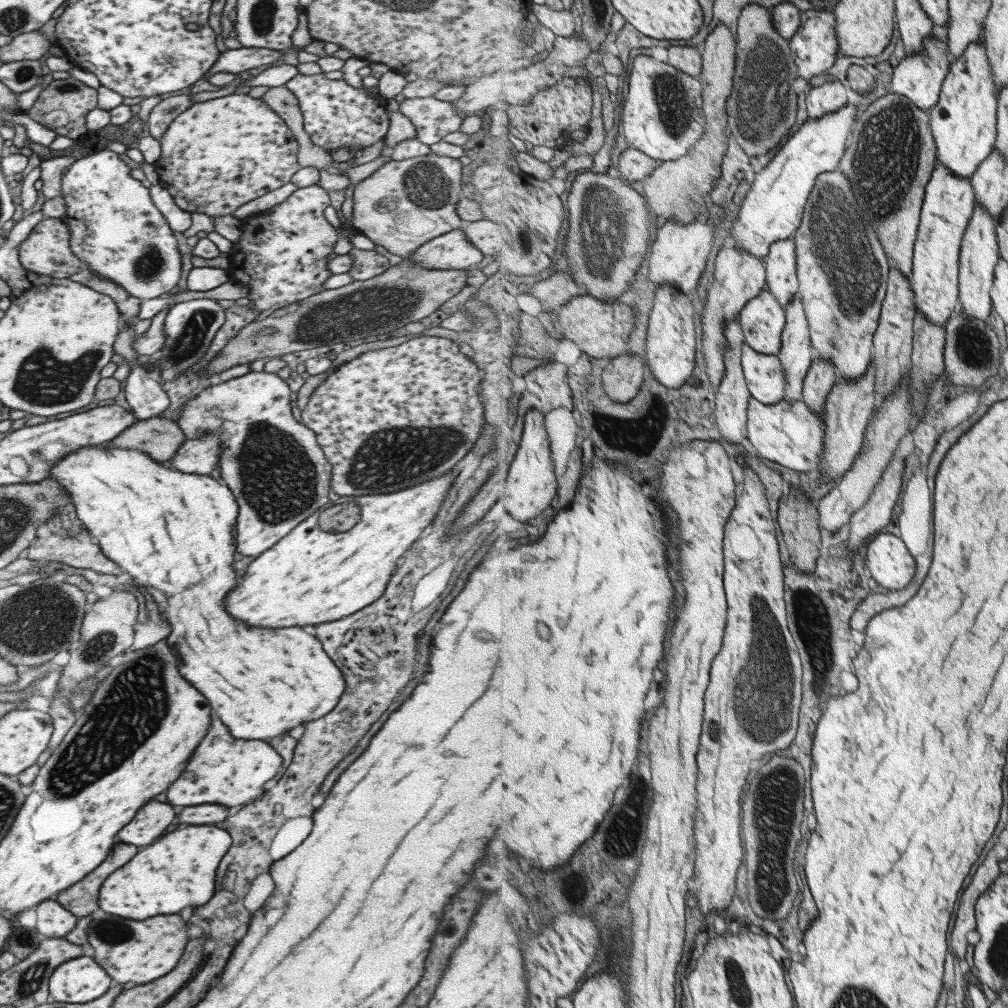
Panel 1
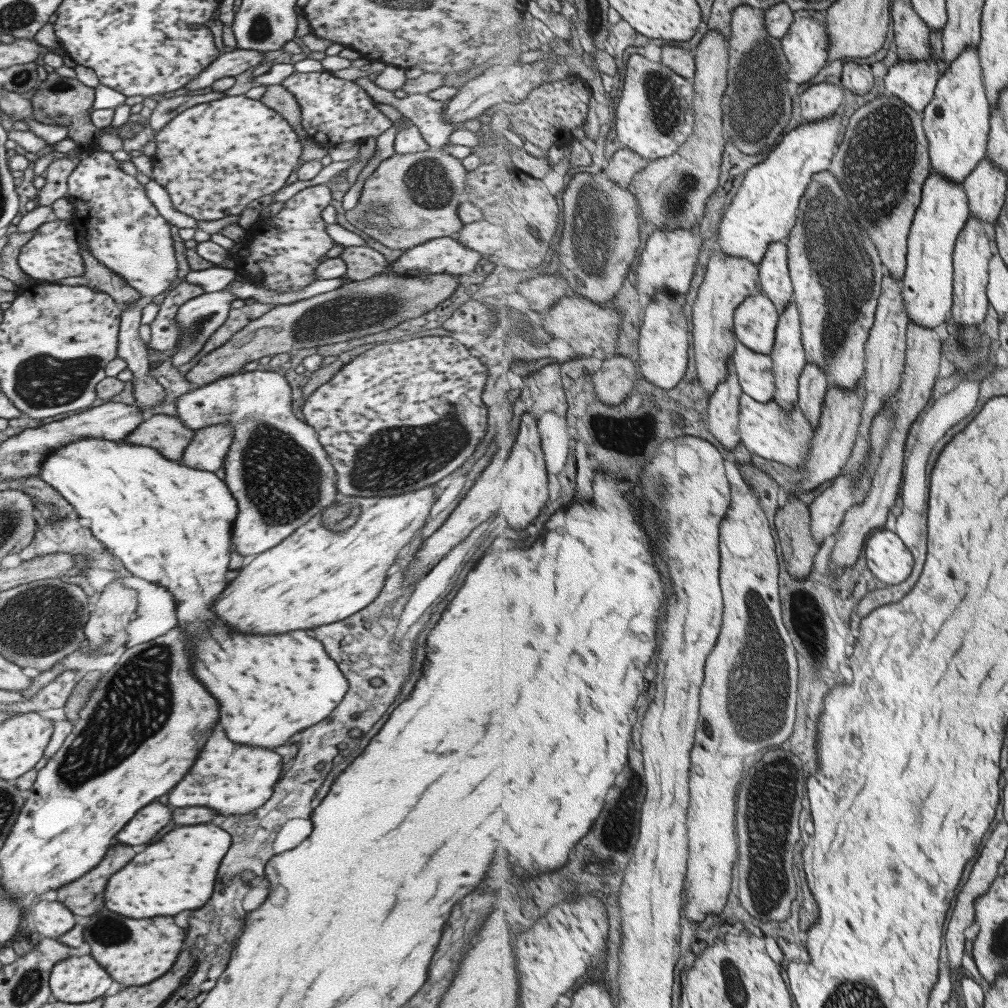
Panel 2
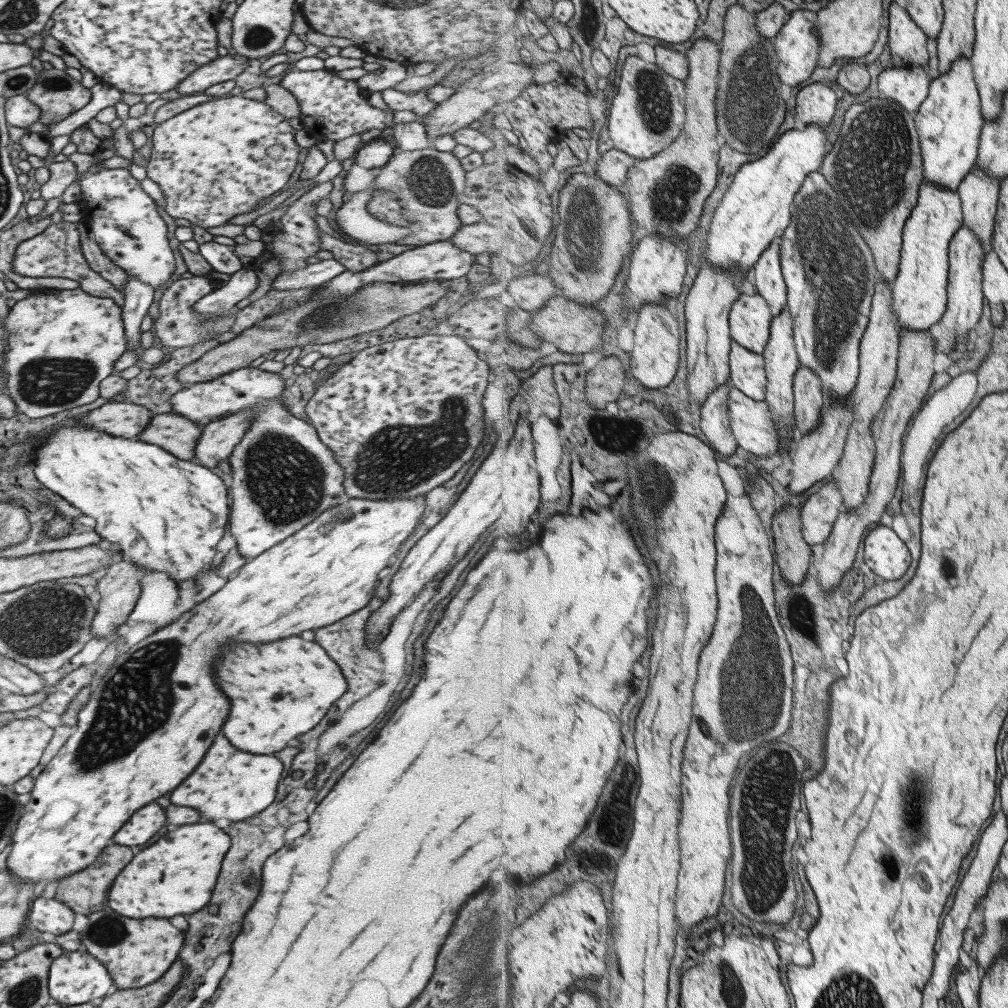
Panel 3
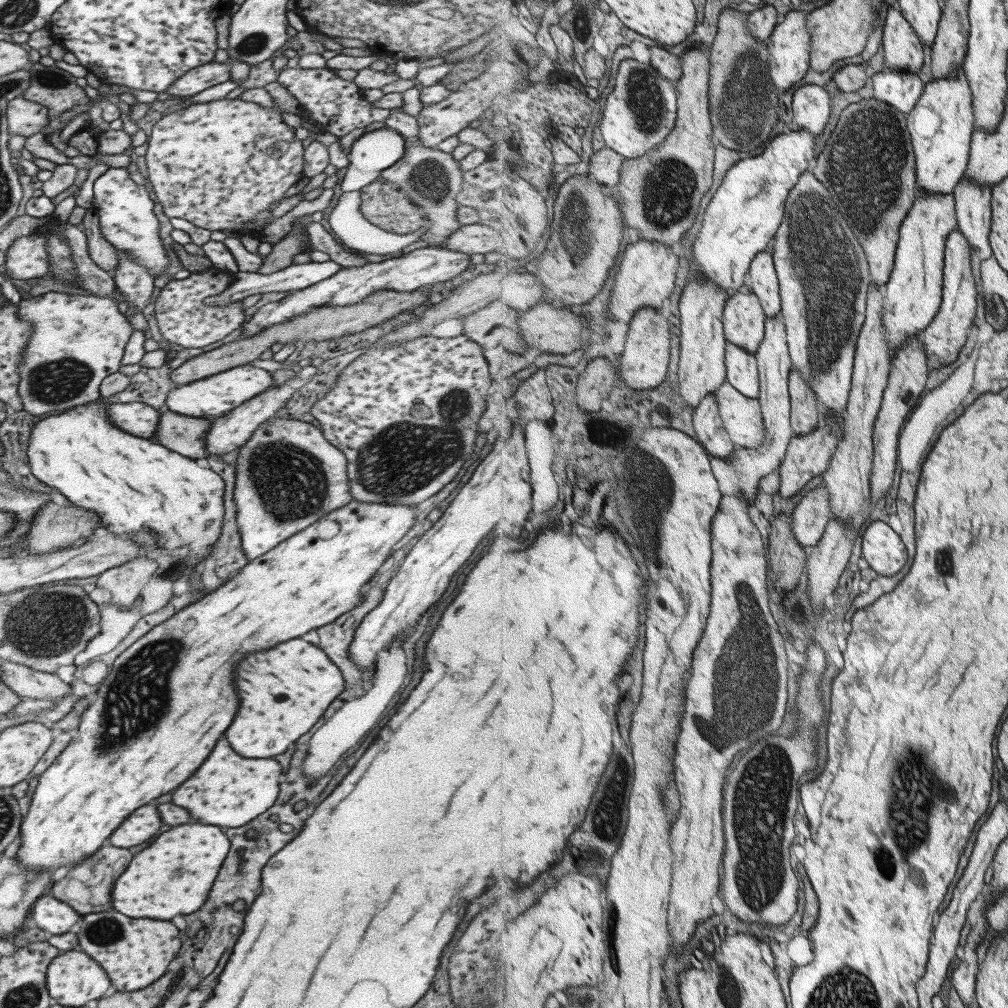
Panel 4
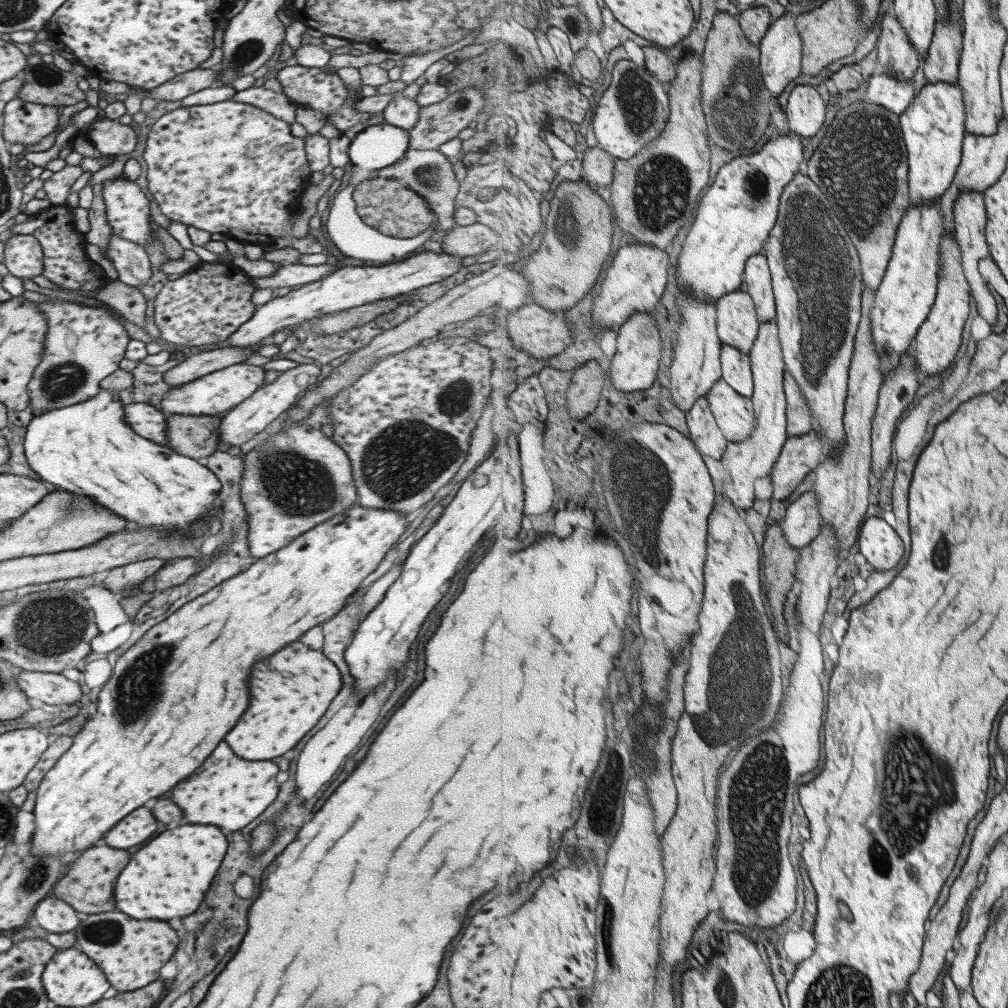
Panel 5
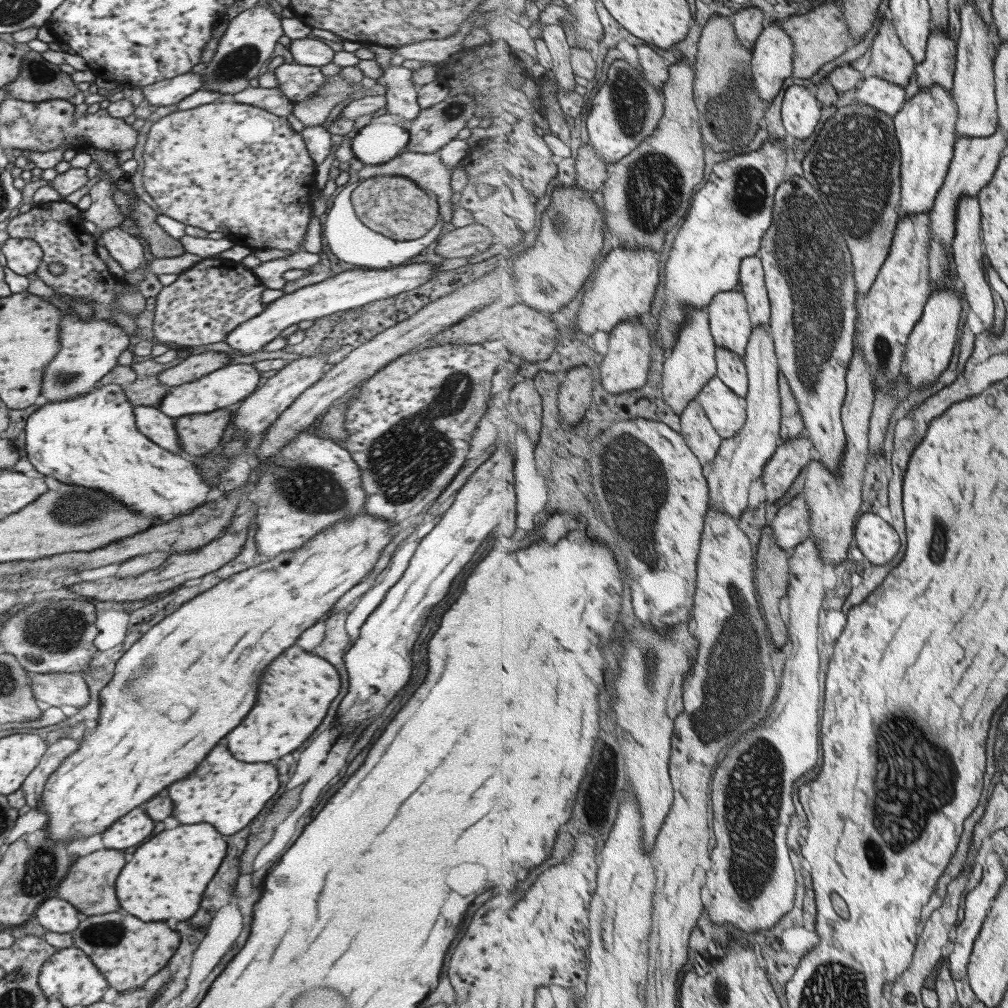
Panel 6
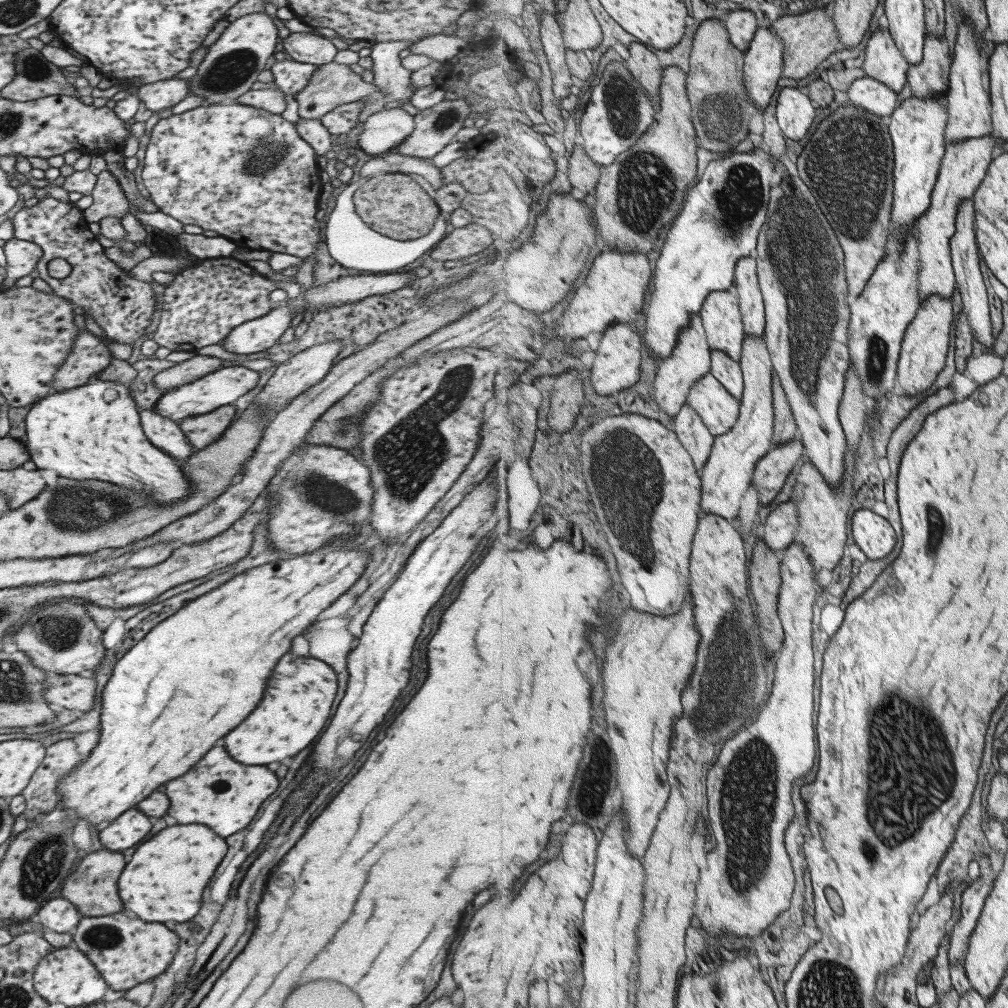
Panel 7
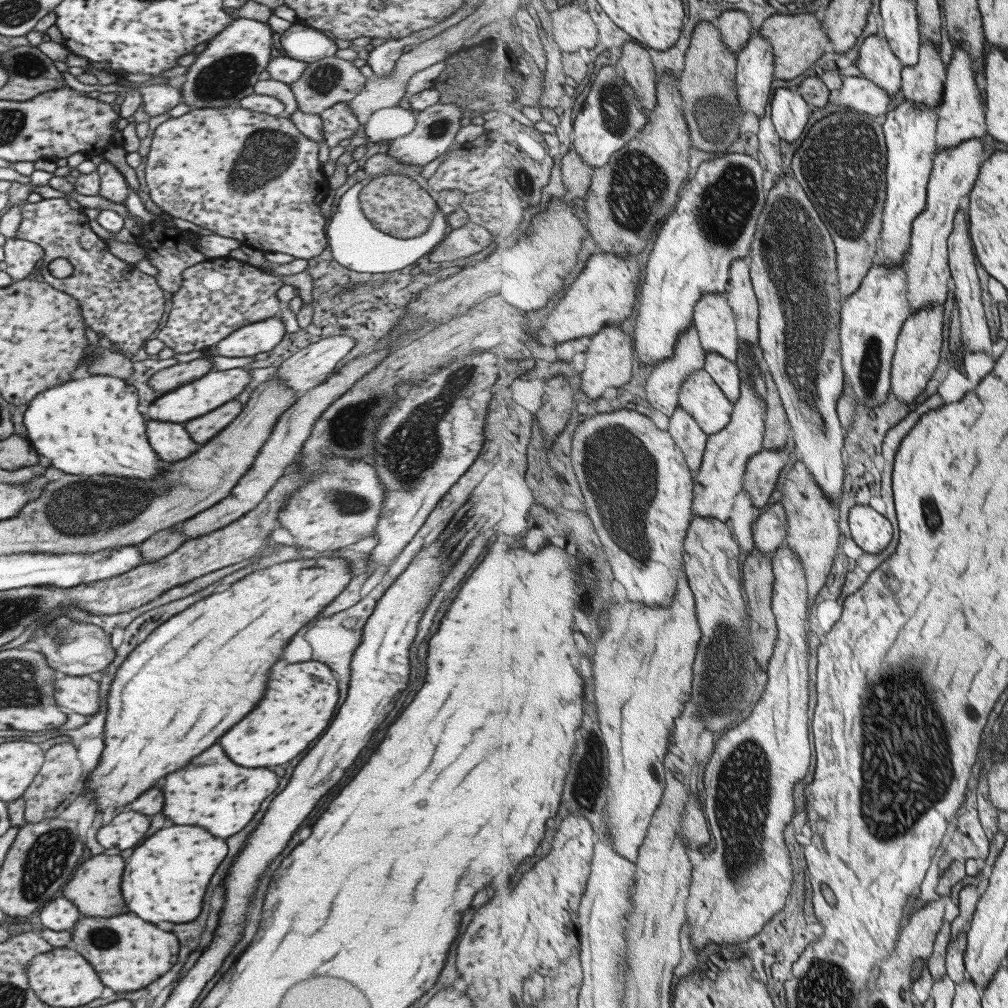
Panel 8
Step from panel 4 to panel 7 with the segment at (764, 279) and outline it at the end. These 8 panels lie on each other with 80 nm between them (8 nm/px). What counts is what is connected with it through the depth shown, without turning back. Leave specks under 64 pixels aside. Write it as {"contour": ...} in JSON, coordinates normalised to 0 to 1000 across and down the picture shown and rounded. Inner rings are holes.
{"contour":[[[750,253],[737,255],[731,261],[727,289],[731,291],[731,298],[734,300],[741,331],[758,333],[761,308]]]}

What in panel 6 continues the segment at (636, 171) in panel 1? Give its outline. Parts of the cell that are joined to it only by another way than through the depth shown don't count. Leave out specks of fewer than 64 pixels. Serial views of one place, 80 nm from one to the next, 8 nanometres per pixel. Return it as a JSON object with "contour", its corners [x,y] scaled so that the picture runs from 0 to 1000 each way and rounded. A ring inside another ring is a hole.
{"contour":[[[584,143],[574,147],[571,159],[571,186],[576,186],[584,190],[584,192],[598,189],[600,188],[600,182],[604,178],[602,161],[598,161],[598,157],[594,157],[594,153]]]}

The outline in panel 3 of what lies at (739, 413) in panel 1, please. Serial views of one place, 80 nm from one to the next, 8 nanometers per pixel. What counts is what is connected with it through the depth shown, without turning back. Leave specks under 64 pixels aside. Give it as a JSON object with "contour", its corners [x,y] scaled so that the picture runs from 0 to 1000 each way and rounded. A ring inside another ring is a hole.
{"contour":[[[726,377],[708,387],[696,401],[694,425],[700,437],[715,450],[729,450],[733,440],[726,426],[724,391],[728,385]]]}

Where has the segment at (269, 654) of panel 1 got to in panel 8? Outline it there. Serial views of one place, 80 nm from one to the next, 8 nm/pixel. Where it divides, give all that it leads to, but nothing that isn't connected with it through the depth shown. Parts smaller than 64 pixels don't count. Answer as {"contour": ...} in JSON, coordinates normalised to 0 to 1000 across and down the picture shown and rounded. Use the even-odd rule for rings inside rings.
{"contour":[[[94,371],[66,377],[42,387],[28,399],[22,413],[25,434],[37,449],[39,458],[64,470],[109,470],[152,476],[165,458],[148,442],[144,413],[137,399],[134,384],[114,373]],[[311,654],[293,659],[277,655],[267,667],[259,696],[239,716],[225,724],[215,738],[223,744],[227,754],[237,760],[251,762],[287,756],[324,722],[332,706],[334,692],[331,667],[322,659]]]}

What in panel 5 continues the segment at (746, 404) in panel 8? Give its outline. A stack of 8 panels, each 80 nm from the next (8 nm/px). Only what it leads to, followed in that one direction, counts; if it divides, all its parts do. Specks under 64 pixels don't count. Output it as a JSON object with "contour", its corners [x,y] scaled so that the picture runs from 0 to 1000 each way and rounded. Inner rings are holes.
{"contour":[[[769,316],[754,322],[754,333],[744,349],[750,386],[746,393],[750,411],[750,426],[745,436],[738,438],[723,438],[714,456],[724,469],[725,477],[717,479],[717,494],[723,493],[729,502],[739,508],[750,497],[750,478],[765,472],[782,433],[782,392],[778,384],[780,359],[774,334],[772,319]]]}

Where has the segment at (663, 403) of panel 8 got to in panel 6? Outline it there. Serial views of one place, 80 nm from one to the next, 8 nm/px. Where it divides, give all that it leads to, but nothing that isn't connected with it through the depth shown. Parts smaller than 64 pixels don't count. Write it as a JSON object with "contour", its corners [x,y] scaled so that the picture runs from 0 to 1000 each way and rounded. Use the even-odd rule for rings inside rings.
{"contour":[[[689,305],[681,306],[681,318],[674,325],[671,342],[658,360],[657,391],[659,399],[670,409],[676,412],[683,405],[690,393],[702,382],[702,379],[711,374],[712,370],[712,343],[704,322],[704,310]]]}

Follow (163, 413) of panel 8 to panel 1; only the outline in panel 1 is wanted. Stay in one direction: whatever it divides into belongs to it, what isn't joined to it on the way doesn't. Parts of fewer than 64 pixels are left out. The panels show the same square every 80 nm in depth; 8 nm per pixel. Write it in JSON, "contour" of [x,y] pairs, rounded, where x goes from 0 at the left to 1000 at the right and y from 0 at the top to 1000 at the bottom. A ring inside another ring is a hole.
{"contour":[[[247,368],[240,373],[225,378],[210,378],[207,383],[197,388],[181,403],[176,421],[178,426],[182,428],[185,437],[191,437],[192,435],[197,435],[200,431],[206,430],[214,431],[218,437],[216,446],[217,470],[221,480],[229,487],[236,502],[232,526],[232,542],[239,551],[254,553],[257,549],[269,544],[278,534],[281,534],[292,522],[303,516],[308,510],[311,510],[317,503],[325,501],[324,488],[326,488],[326,475],[328,474],[327,460],[322,456],[321,450],[314,440],[313,430],[301,423],[301,421],[297,421],[289,412],[287,385],[283,378],[275,374],[273,370]]]}

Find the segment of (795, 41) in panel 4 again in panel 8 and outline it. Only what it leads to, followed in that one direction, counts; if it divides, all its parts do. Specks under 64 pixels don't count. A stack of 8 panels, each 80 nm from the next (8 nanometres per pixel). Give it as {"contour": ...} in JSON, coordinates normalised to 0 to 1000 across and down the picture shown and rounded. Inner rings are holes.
{"contour":[[[748,32],[742,45],[732,53],[732,98],[739,111],[756,116],[765,103],[770,54],[767,43]]]}

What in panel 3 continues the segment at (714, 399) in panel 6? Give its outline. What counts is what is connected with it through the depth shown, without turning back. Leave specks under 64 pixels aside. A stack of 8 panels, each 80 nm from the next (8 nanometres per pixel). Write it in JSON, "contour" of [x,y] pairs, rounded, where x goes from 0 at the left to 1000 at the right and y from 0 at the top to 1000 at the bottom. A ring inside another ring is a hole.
{"contour":[[[728,384],[724,391],[724,410],[729,435],[743,450],[764,452],[776,446],[775,431],[761,398],[749,397]]]}

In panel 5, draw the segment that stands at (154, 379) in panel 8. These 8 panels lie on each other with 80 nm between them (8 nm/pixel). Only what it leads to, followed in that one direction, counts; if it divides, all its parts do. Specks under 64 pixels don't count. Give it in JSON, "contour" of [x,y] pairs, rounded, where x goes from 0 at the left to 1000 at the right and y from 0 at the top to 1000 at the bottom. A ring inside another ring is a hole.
{"contour":[[[255,340],[254,343],[247,342],[246,344],[236,344],[224,341],[222,344],[215,347],[196,348],[192,351],[188,351],[185,355],[172,363],[172,365],[165,367],[162,370],[162,379],[170,384],[176,384],[186,379],[189,379],[191,376],[199,375],[200,373],[203,373],[203,371],[209,371],[213,367],[219,367],[224,363],[240,360],[247,351],[251,351],[251,349],[255,348],[257,342],[258,341]]]}

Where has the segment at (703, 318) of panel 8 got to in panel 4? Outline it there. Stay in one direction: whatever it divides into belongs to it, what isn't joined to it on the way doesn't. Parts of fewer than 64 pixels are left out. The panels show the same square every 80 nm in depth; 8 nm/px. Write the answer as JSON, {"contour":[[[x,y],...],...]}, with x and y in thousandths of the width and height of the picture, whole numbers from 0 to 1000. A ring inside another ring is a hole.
{"contour":[[[731,288],[721,301],[718,322],[722,339],[751,349],[759,337],[763,314],[755,298],[742,288]]]}

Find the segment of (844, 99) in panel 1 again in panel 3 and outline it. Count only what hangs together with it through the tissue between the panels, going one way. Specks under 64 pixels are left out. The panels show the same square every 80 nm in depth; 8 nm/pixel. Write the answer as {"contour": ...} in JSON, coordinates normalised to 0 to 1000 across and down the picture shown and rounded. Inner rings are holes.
{"contour":[[[807,82],[795,88],[790,96],[791,113],[797,119],[797,125],[813,124],[820,127],[830,114],[832,94],[815,82]]]}

